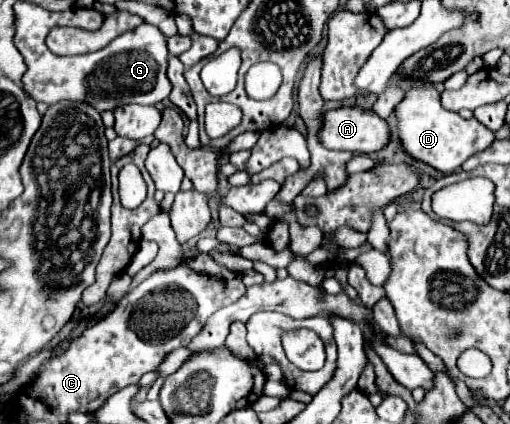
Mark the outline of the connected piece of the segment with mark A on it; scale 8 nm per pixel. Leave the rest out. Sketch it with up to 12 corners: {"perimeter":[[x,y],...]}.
{"perimeter":[[373,110],[325,114],[319,138],[329,150],[375,154],[391,130]]}

